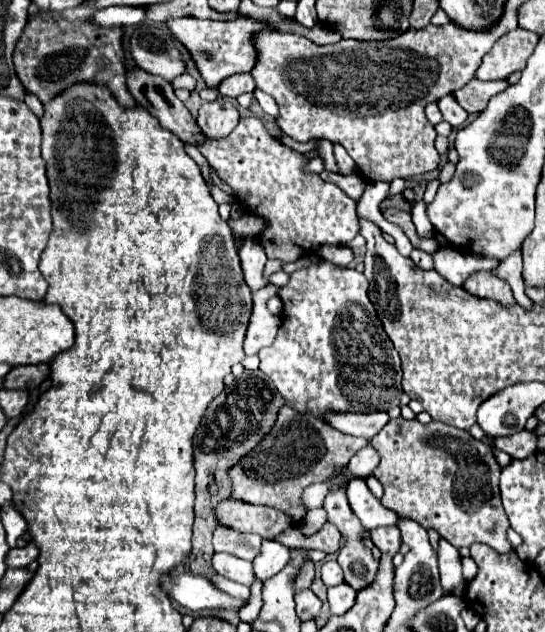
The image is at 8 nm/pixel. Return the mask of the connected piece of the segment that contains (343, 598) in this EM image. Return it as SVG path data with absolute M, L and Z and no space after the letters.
M346 583L328 589L328 603L330 603L332 615L346 613L354 605L354 601L356 601L356 591Z

